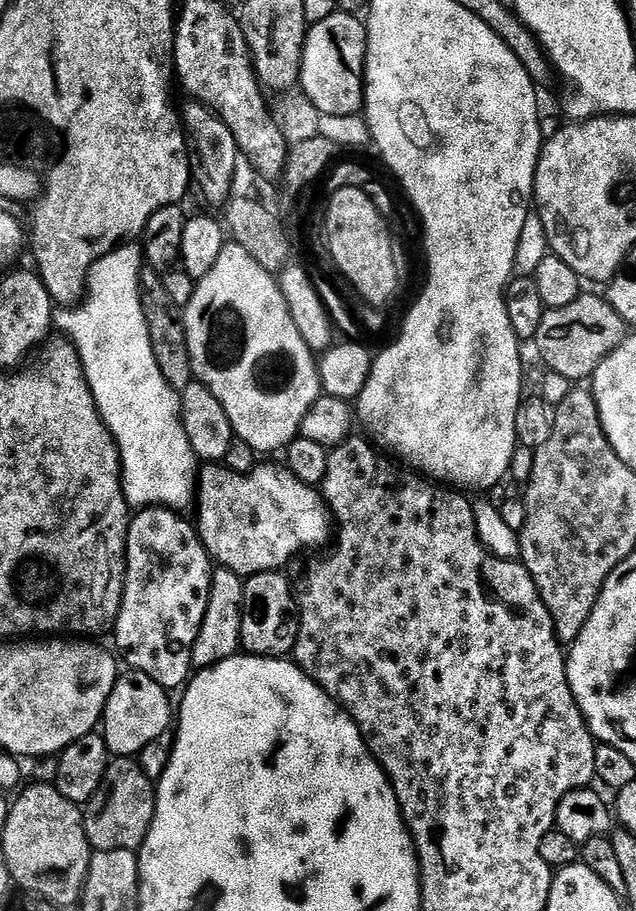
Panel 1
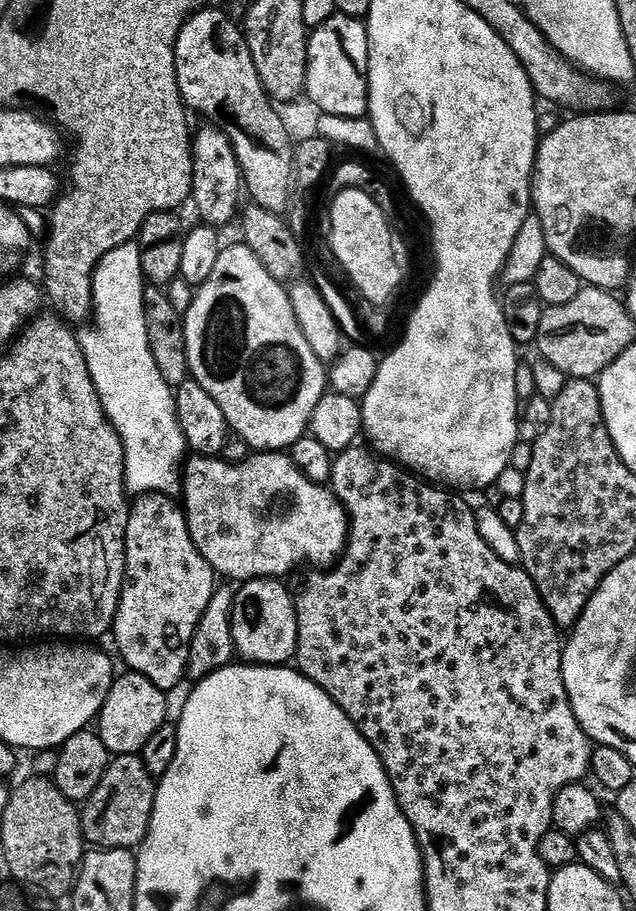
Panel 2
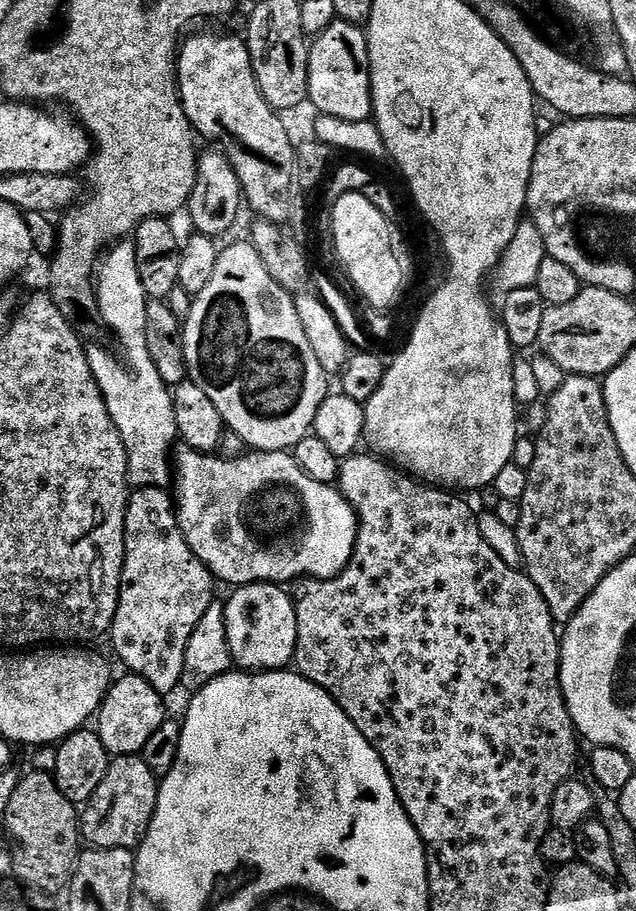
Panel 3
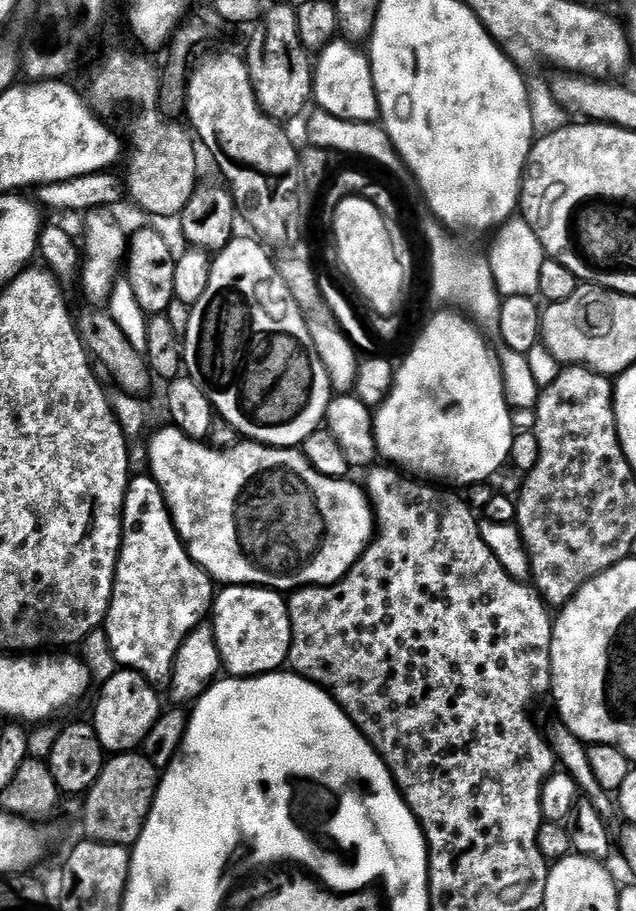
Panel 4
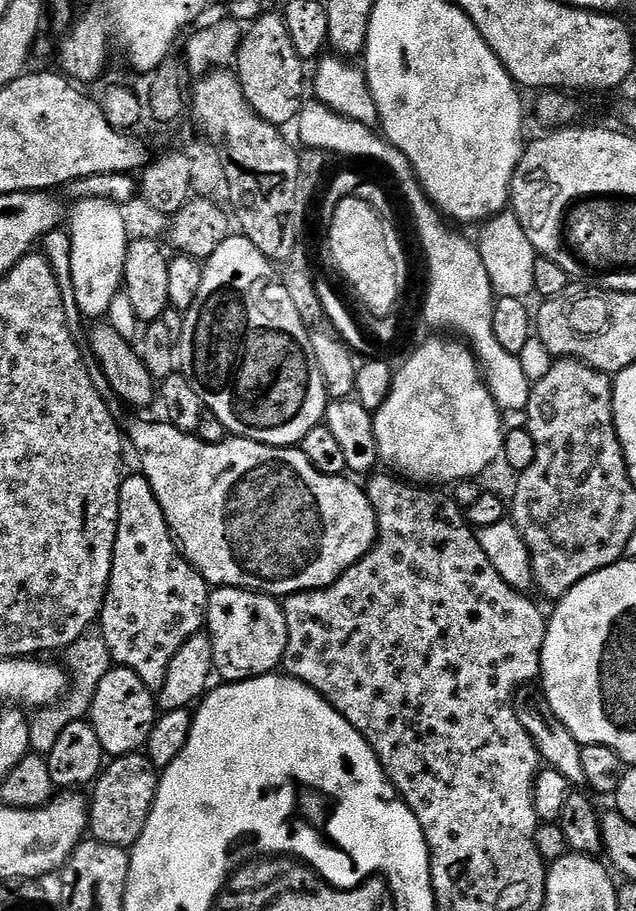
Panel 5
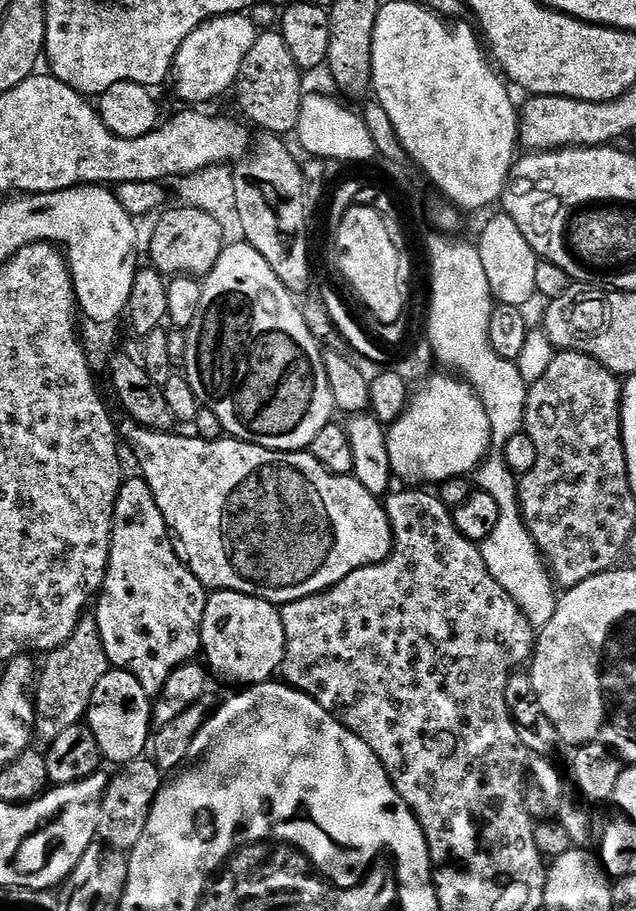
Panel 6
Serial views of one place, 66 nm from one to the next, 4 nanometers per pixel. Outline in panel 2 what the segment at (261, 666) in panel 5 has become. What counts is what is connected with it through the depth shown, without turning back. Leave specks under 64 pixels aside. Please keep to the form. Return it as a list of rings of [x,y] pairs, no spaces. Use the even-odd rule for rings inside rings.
[[[276,578],[243,581],[232,598],[231,634],[237,655],[247,663],[277,667],[296,655],[297,616],[293,593]]]

